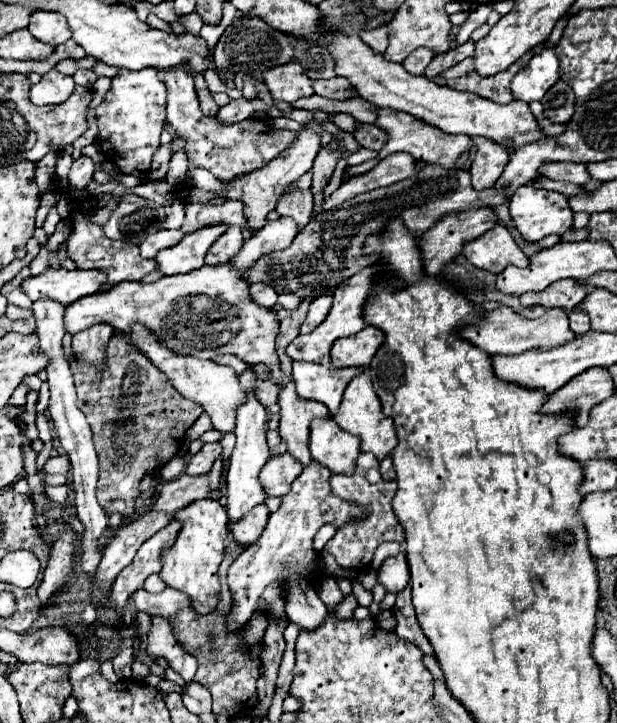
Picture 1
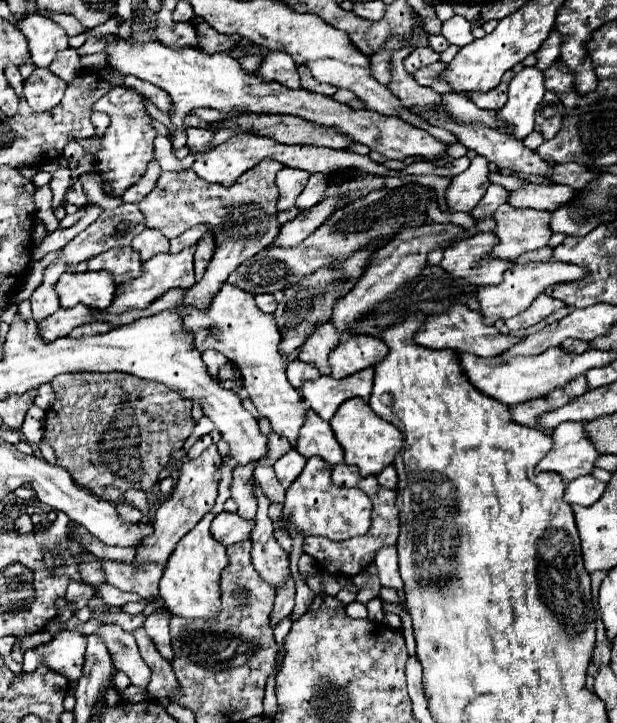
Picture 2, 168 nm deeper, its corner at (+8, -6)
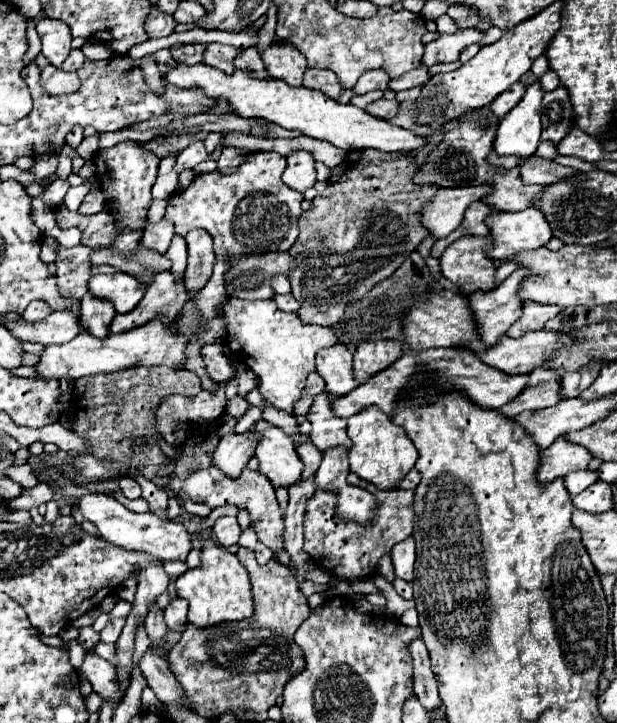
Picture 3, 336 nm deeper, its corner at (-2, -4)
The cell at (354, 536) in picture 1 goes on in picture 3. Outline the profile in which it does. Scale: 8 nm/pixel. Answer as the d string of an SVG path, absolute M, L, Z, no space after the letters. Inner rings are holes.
M349 474L347 482L353 486L361 486L373 492L379 500L379 516L375 516L369 524L358 524L345 521L335 515L337 499L333 492L317 490L307 501L305 512L305 546L303 550L313 558L313 562L337 578L367 578L377 572L377 562L383 554L389 554L391 548L409 538L413 532L413 492L411 490L379 490L373 484L361 480L357 474Z

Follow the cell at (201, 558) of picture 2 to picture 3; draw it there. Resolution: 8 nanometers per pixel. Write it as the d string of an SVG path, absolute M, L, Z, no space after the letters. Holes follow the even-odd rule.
M213 538L203 540L201 566L181 574L175 580L175 590L179 598L189 602L189 622L195 626L211 626L227 620L243 620L253 614L247 568L227 548L215 544Z

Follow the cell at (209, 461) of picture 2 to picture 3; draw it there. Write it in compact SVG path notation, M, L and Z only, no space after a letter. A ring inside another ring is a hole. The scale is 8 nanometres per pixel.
M251 430L245 434L225 434L215 452L213 452L213 464L231 478L237 478L241 470L245 468L247 460L251 458L251 452L255 450L255 440L251 440Z

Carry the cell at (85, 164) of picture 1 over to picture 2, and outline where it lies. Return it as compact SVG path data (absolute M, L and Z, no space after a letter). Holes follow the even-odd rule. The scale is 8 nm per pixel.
M79 180L69 188L69 192L67 192L67 202L69 202L69 204L75 204L75 206L79 206L79 208L89 204L89 200L87 200L87 196L85 196Z

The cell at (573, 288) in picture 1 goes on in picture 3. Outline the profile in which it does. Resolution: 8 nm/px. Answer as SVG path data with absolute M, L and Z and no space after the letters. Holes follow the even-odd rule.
M525 302L523 308L523 316L507 330L507 334L511 334L513 338L519 338L527 332L533 330L541 330L547 320L555 318L561 312L561 306L557 304L537 304L537 302Z

